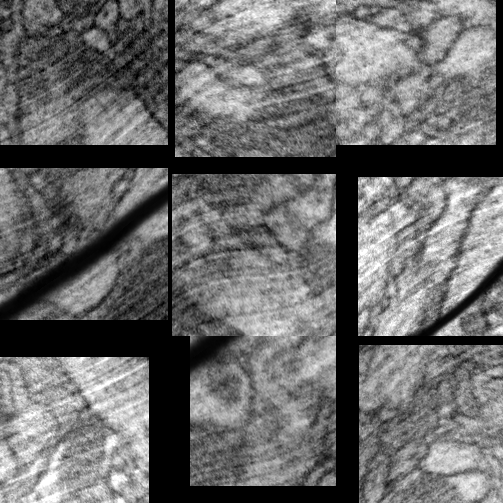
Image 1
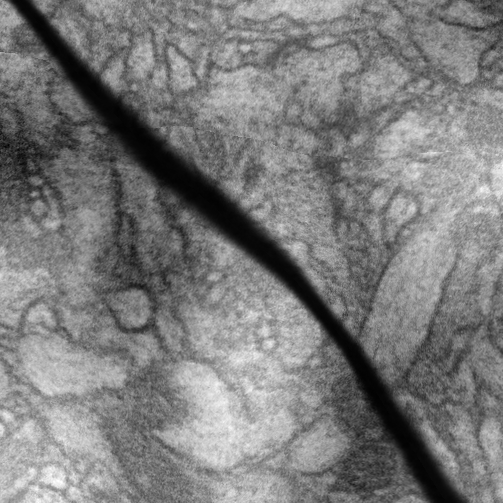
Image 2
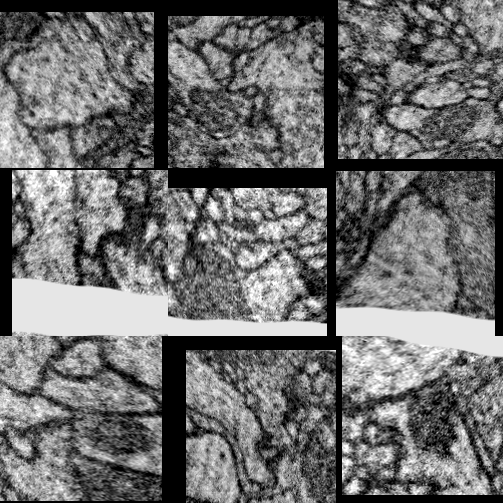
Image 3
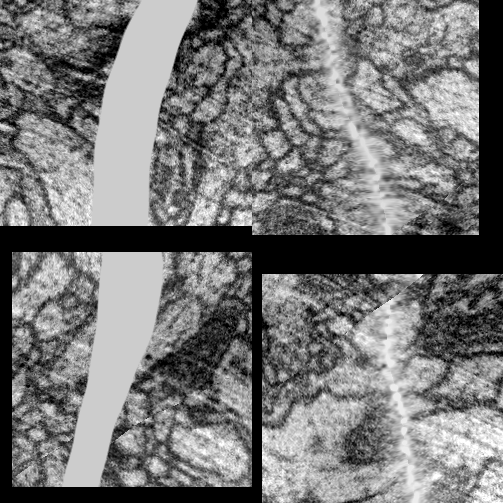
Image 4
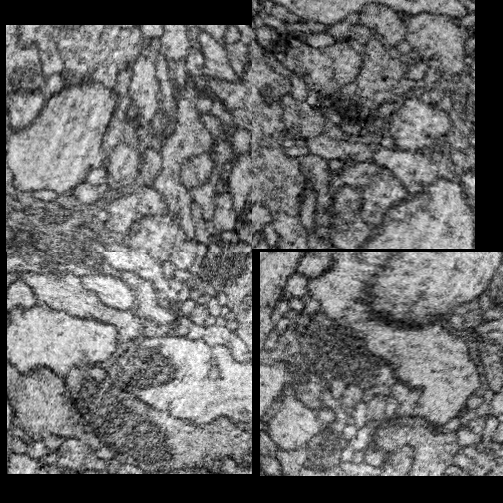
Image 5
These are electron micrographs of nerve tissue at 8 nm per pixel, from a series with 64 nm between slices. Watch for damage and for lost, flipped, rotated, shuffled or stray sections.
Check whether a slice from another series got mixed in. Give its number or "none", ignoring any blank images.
none

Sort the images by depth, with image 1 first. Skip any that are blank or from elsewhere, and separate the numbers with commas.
1, 3, 2, 5, 4

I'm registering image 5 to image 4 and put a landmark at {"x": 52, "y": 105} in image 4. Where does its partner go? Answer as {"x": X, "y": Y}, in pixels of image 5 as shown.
{"x": 415, "y": 164}

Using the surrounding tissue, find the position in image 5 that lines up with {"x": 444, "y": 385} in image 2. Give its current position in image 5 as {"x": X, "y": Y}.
{"x": 490, "y": 327}

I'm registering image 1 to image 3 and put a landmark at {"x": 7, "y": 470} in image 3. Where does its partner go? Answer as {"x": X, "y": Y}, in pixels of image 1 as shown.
{"x": 318, "y": 448}

